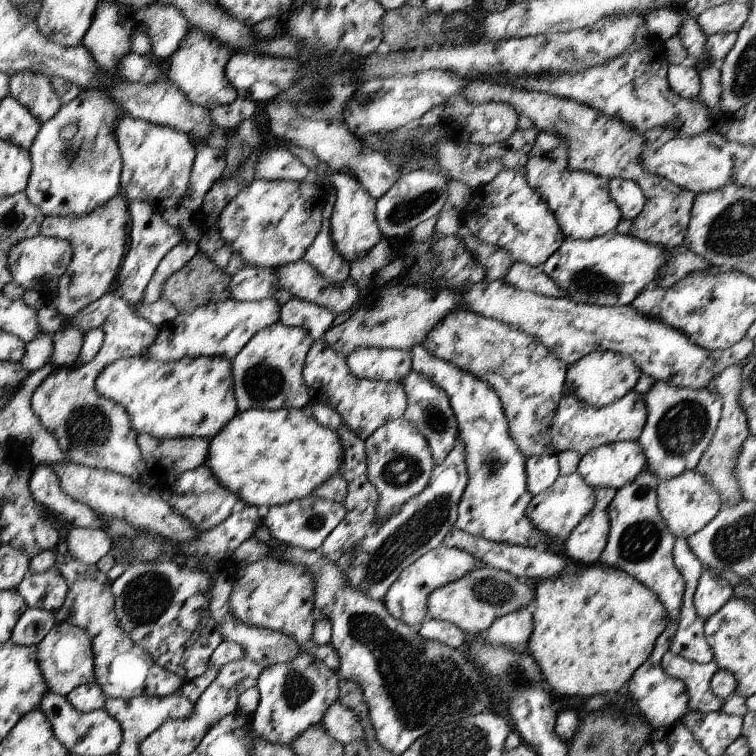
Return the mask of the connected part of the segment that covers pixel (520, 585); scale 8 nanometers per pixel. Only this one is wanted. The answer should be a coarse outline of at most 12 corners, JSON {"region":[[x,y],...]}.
{"region":[[478,563],[428,596],[427,618],[482,636],[535,590]]}

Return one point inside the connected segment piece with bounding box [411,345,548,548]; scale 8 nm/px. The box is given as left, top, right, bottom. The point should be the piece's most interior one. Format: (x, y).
(493, 506)

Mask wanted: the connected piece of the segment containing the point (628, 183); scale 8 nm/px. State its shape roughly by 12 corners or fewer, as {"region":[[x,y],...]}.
{"region":[[609,179],[609,193],[624,219],[642,212],[646,197],[632,180]]}

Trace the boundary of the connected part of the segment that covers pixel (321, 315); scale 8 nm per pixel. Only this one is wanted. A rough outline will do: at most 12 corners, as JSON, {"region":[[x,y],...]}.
{"region":[[292,297],[279,322],[304,328],[315,341],[336,315],[324,306]]}

